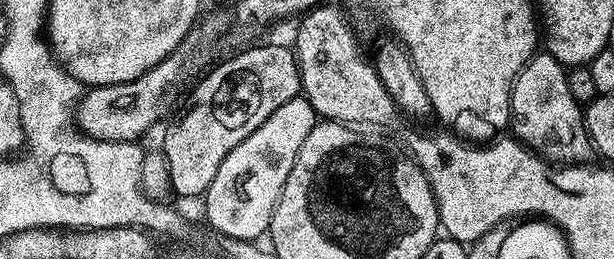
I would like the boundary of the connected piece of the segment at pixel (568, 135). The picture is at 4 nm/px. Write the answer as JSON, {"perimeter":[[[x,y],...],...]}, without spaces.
{"perimeter":[[[546,50],[532,56],[527,66],[519,71],[519,76],[511,87],[511,120],[513,128],[515,124],[514,139],[552,165],[575,166],[580,162],[590,161],[587,159],[591,154],[593,156],[593,143],[590,133],[587,132],[584,109],[575,101],[573,94],[569,94],[569,82],[564,65]]]}

